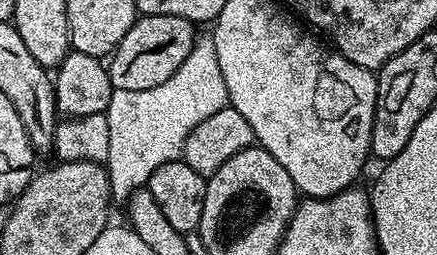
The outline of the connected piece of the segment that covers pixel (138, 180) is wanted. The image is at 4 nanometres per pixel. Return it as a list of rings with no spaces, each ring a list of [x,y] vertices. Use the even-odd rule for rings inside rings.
[[[197,37],[194,48],[186,60],[182,60],[182,68],[166,80],[166,84],[158,84],[158,88],[146,88],[138,92],[129,90],[113,90],[112,99],[106,115],[109,122],[109,156],[106,161],[108,179],[112,189],[112,202],[127,203],[133,190],[147,187],[154,168],[162,168],[162,164],[175,162],[183,155],[186,136],[202,120],[214,116],[223,106],[229,105],[226,92],[226,80],[222,80],[222,68],[218,68],[218,52],[214,48],[211,37]]]

